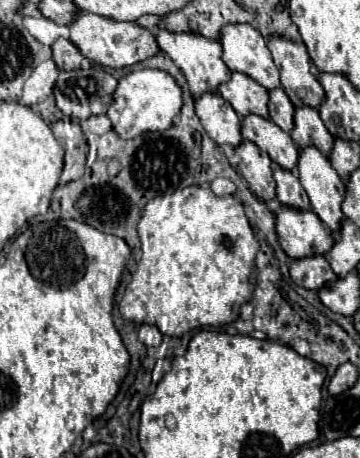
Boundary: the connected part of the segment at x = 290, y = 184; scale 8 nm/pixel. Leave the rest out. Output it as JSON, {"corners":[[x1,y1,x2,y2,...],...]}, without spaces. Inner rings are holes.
{"corners":[[274,168,274,180,276,180,276,196,267,202,266,205,274,214,278,212,281,205,294,208,294,210,310,210,310,200,298,180,298,176,294,172,282,170,282,168]]}

